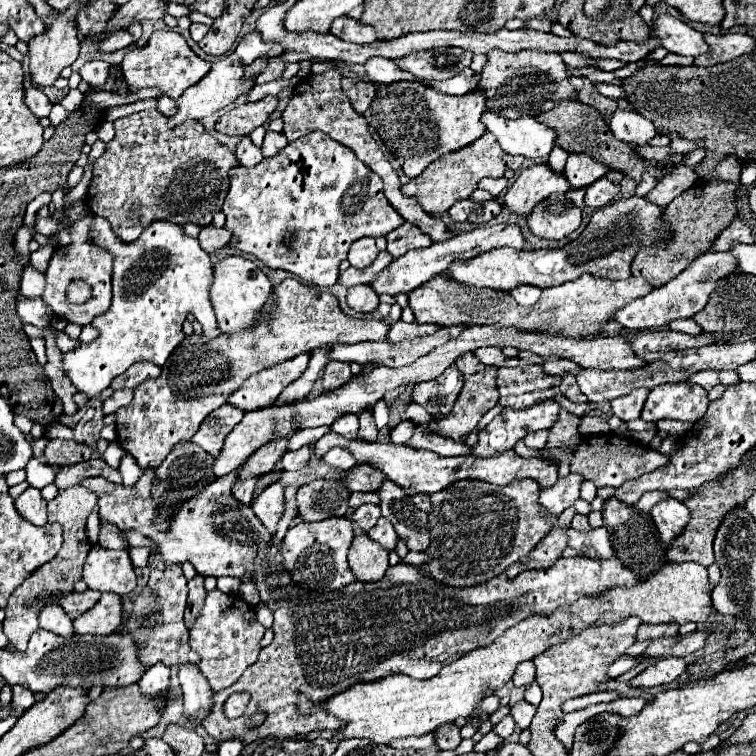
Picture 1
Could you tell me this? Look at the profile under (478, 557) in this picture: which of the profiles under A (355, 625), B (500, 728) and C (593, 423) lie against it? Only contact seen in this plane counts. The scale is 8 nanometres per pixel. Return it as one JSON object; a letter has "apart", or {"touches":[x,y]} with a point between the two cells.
{"A":{"touches":[452,585]},"B":"apart","C":"apart"}

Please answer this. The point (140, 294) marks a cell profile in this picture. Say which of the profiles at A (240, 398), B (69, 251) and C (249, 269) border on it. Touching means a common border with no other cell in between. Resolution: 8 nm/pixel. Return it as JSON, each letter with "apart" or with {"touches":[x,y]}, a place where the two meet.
{"A":"apart","B":{"touches":[112,268]},"C":{"touches":[209,299]}}

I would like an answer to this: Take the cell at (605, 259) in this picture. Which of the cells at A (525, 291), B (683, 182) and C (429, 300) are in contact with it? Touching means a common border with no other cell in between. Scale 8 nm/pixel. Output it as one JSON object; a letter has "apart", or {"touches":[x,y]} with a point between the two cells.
{"A":{"touches":[527,284]},"B":{"touches":[653,202]},"C":{"touches":[587,273]}}

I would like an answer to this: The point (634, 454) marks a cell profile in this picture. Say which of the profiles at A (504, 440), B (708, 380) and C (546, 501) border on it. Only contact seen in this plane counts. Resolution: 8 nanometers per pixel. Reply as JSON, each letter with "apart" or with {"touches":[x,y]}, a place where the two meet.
{"A":{"touches":[556,419]},"B":"apart","C":{"touches":[580,473]}}

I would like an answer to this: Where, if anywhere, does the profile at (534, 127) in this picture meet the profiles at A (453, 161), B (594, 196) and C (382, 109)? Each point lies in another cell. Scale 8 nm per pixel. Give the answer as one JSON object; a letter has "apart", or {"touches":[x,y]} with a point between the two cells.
{"A":{"touches":[503,149]},"B":"apart","C":{"touches":[481,120]}}

